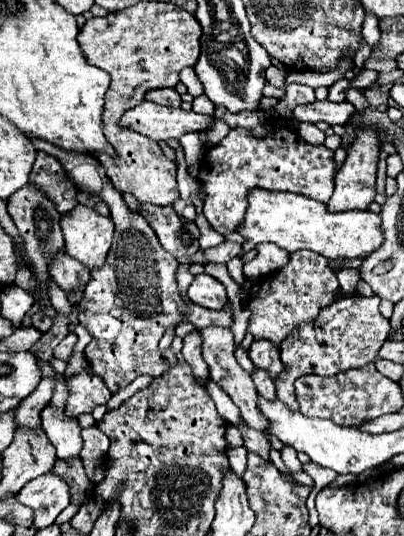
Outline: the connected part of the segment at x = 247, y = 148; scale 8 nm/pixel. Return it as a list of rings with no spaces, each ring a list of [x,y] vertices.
[[[270,119],[272,133],[266,137],[250,135],[250,129],[236,127],[232,129],[218,145],[208,147],[200,173],[198,183],[204,189],[204,217],[208,223],[222,235],[232,233],[238,229],[238,223],[246,211],[246,195],[248,189],[272,189],[272,191],[290,191],[300,193],[320,203],[328,203],[334,191],[334,177],[338,167],[334,163],[334,151],[326,145],[312,145],[306,143],[298,135],[298,127],[290,119]]]

